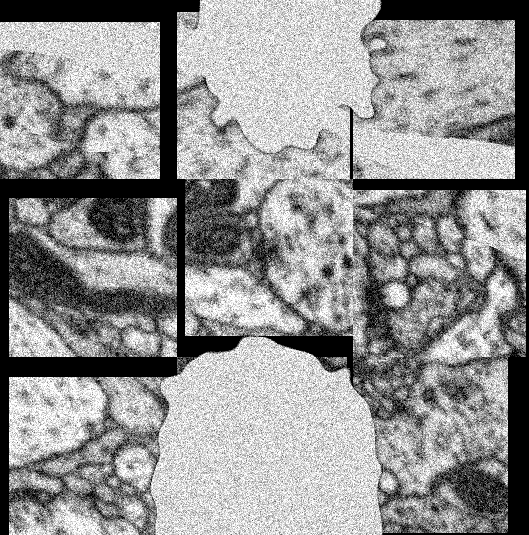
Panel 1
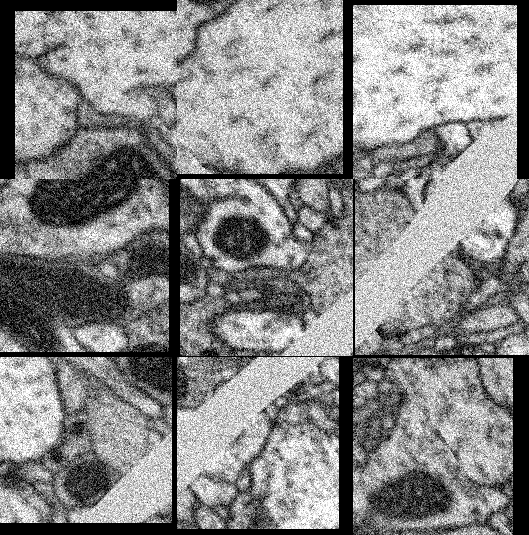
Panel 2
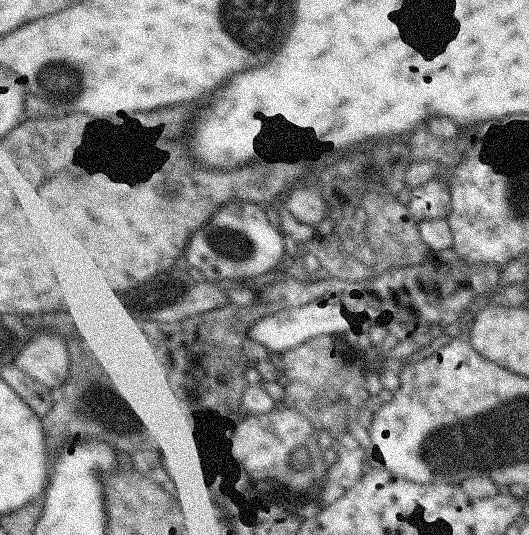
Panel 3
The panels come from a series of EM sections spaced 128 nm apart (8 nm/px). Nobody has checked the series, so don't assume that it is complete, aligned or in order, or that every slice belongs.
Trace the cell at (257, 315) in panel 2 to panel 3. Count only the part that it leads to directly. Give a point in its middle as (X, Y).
(285, 330)

